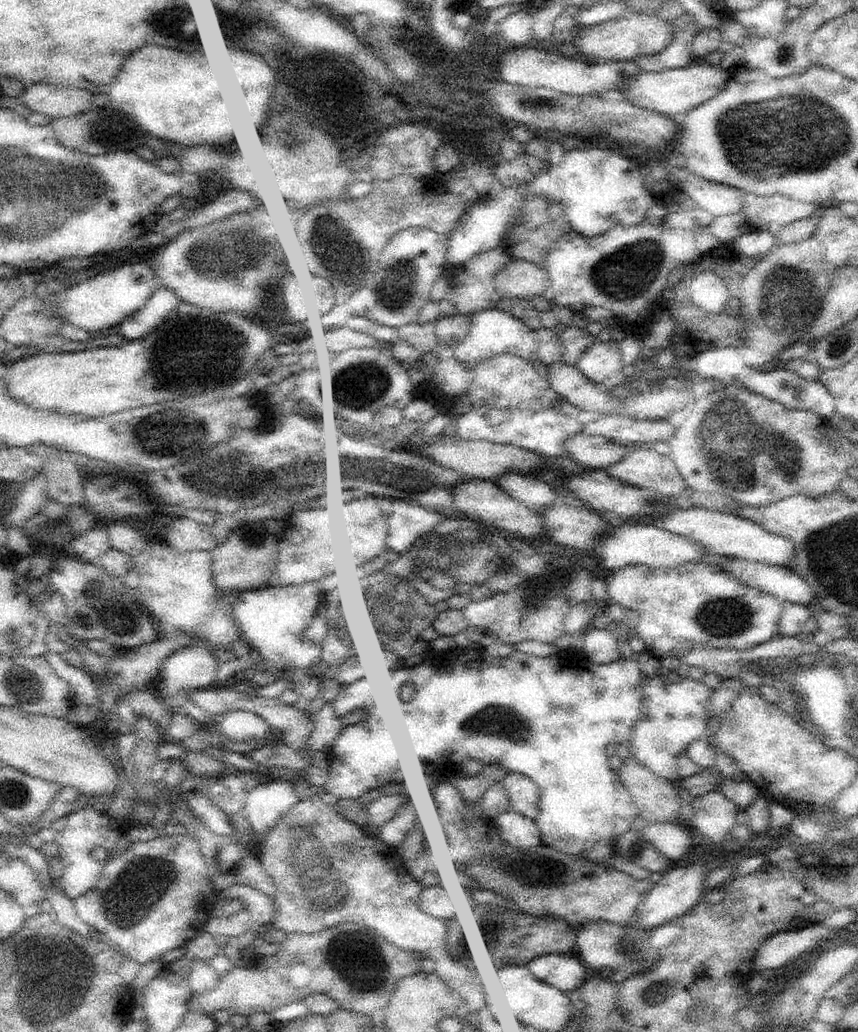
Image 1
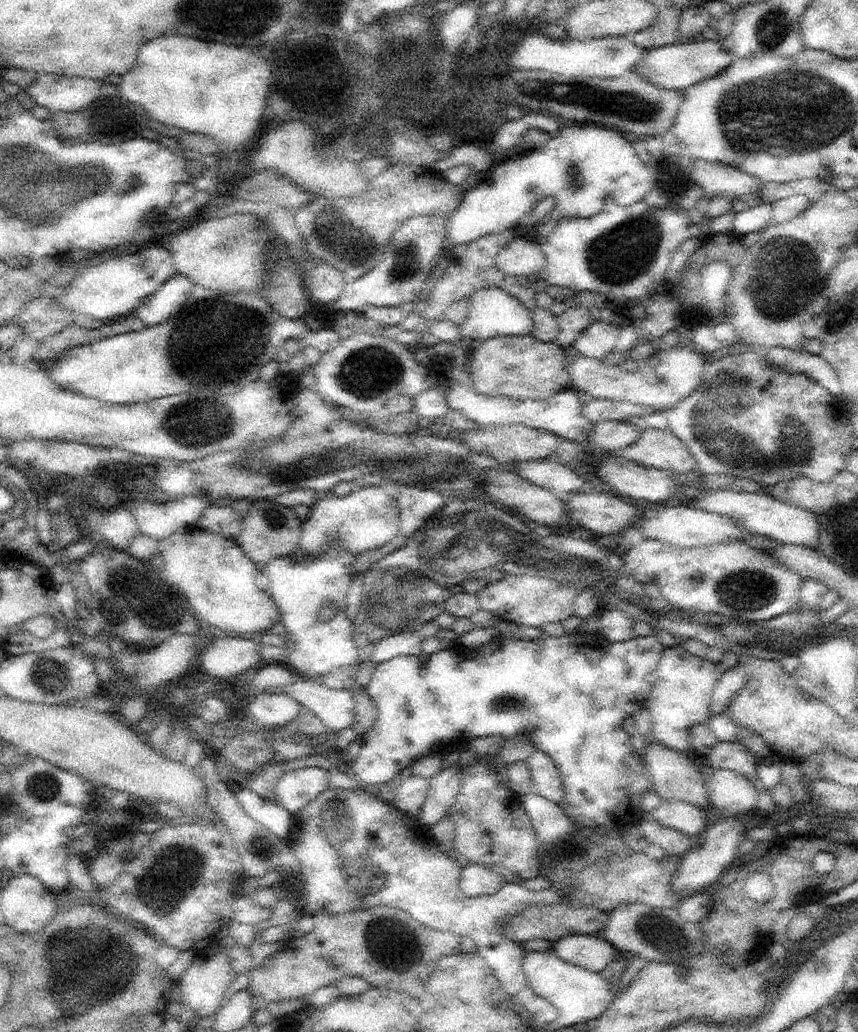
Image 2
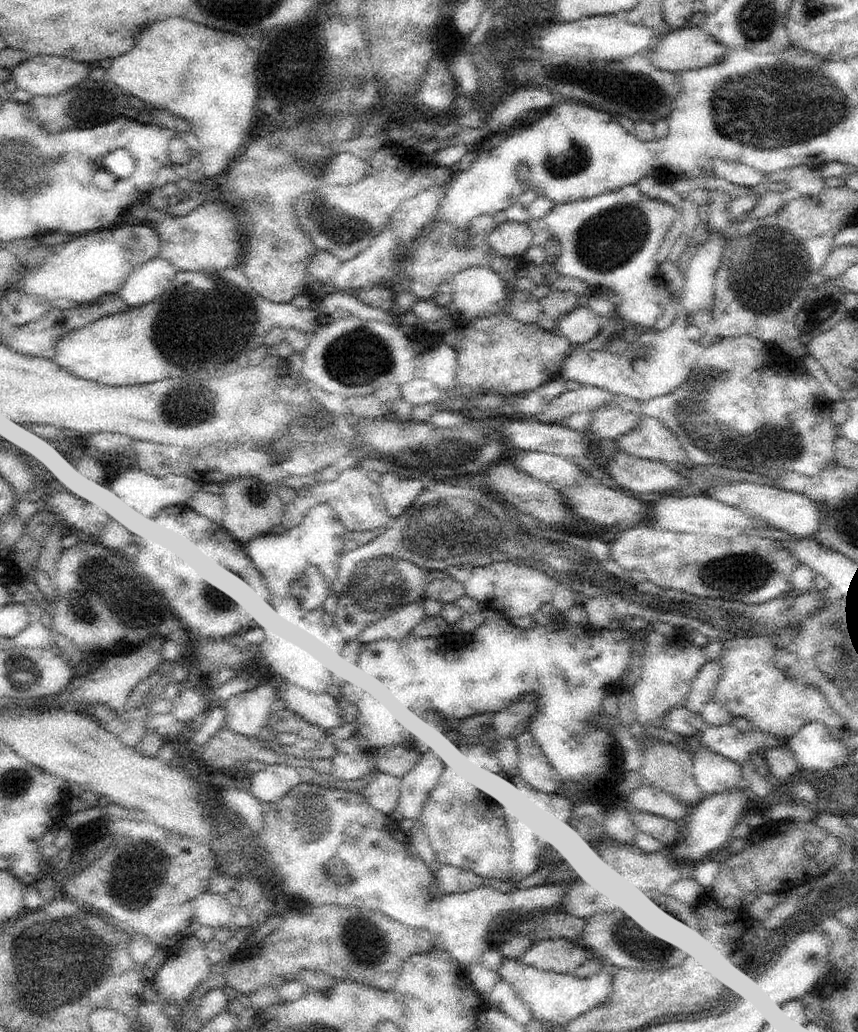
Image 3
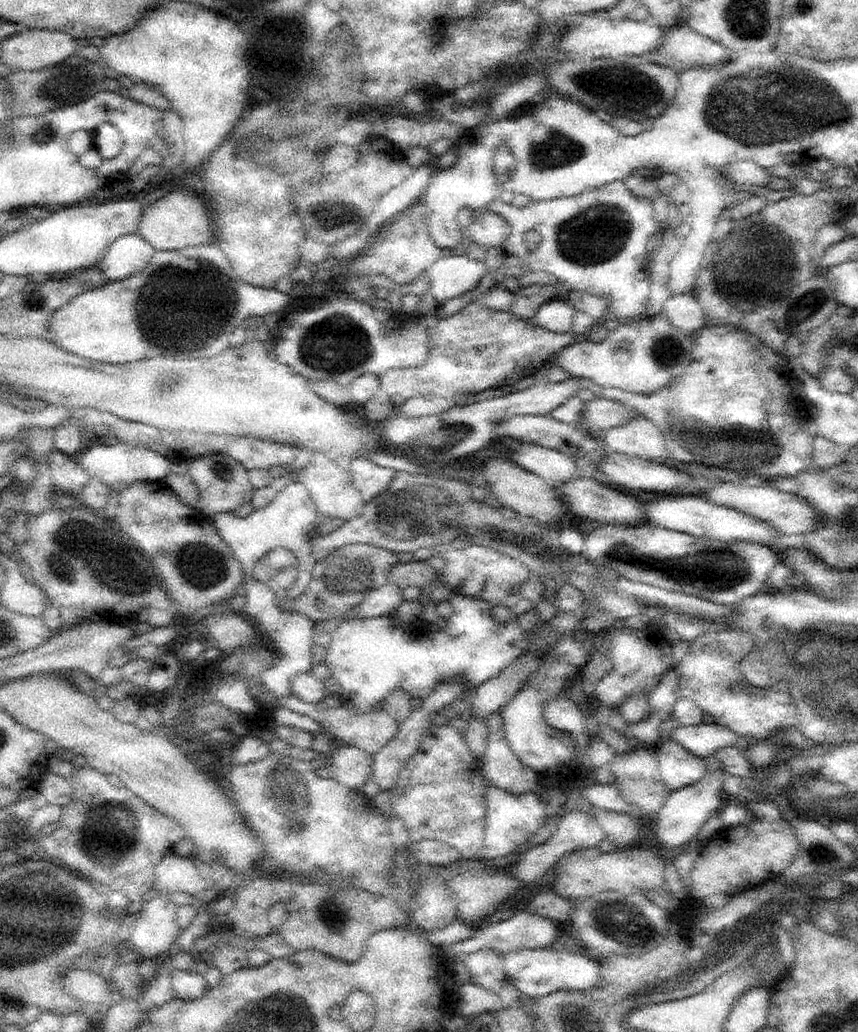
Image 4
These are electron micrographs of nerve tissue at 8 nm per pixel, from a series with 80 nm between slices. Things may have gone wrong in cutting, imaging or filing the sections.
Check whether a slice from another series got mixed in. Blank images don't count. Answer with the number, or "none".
none

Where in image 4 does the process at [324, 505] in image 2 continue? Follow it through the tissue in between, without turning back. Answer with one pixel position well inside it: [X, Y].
[336, 496]

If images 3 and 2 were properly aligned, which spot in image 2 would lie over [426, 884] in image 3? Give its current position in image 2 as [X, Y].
[452, 885]

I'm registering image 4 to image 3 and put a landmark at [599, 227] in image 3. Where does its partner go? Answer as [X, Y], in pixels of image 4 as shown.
[581, 222]

